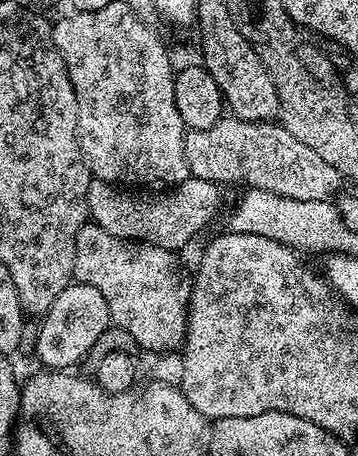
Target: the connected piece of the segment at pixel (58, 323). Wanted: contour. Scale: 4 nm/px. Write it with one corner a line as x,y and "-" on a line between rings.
72,282
69,287
62,289
62,294
54,300
54,305
39,320
35,358
40,358
45,368
54,371
68,371
75,363
83,364
88,358
88,351
98,337
110,326
106,297
94,289
94,285

